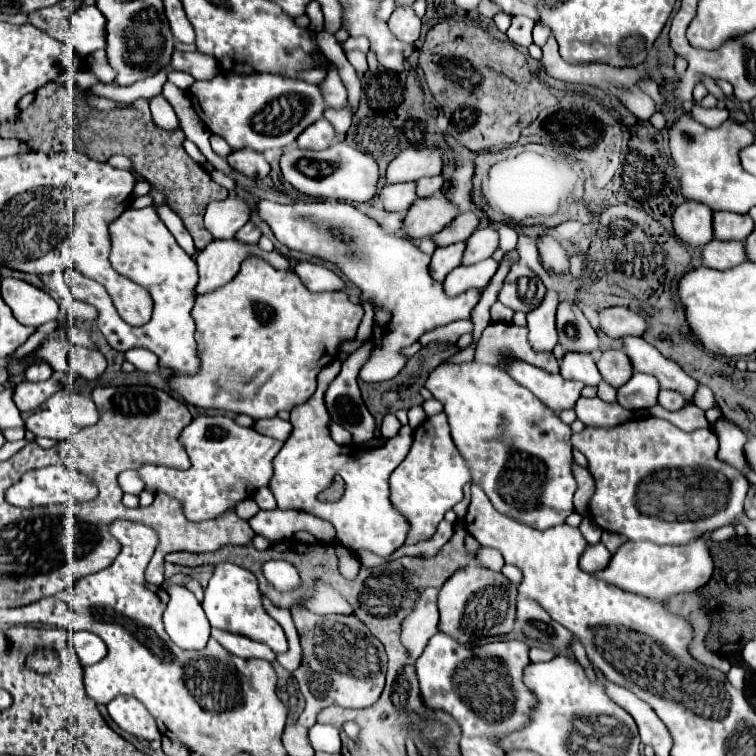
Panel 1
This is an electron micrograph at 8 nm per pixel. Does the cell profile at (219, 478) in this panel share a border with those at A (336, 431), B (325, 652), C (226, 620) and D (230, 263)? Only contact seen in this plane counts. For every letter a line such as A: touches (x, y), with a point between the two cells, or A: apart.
A: apart
B: apart
C: apart
D: apart

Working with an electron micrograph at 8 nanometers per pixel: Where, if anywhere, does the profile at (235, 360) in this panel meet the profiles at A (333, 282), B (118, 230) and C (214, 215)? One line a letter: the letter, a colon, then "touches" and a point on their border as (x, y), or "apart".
A: touches (311, 290)
B: touches (195, 341)
C: apart

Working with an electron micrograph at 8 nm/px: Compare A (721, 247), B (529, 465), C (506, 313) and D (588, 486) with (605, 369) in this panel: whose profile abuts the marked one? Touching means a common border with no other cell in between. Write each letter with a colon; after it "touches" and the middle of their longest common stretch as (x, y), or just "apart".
A: apart
B: apart
C: apart
D: apart

